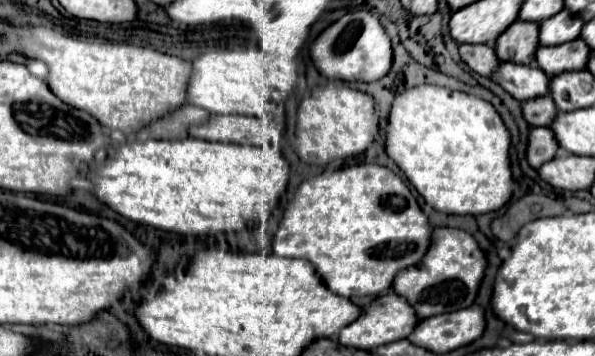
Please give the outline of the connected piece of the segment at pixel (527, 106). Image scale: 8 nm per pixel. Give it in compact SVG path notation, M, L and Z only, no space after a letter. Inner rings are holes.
M547 95L521 101L521 111L523 111L525 121L533 127L537 127L537 125L547 127L553 121L553 115L555 115L553 101Z

